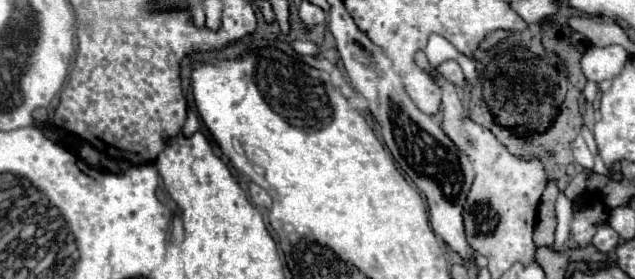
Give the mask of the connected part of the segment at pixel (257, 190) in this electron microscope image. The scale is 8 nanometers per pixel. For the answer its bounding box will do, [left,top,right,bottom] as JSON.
[250,184,272,208]

